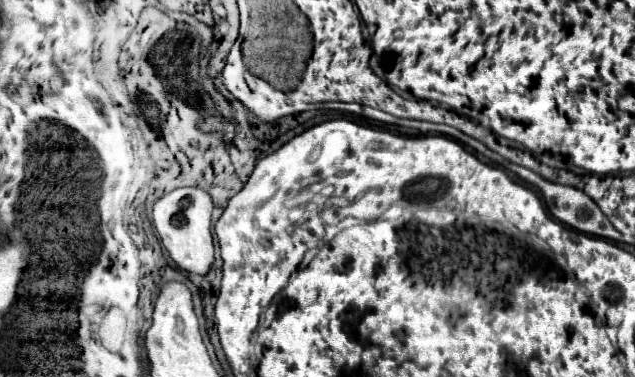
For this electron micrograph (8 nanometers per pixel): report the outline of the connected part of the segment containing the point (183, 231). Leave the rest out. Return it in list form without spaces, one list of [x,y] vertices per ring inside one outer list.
[[[177,188],[155,200],[153,206],[153,224],[161,244],[167,248],[169,256],[181,270],[197,276],[207,276],[215,262],[211,238],[211,212],[213,212],[211,196],[201,188]]]

